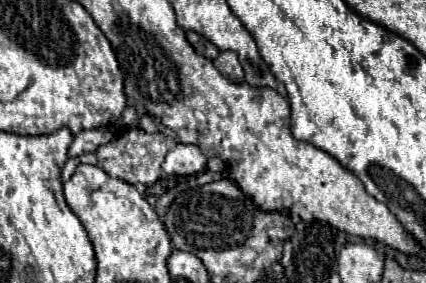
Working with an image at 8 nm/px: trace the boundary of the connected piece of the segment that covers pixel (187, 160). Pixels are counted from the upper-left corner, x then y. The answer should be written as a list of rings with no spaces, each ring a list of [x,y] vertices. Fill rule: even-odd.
[[[177,143],[165,157],[163,171],[167,175],[197,175],[207,165],[207,157],[199,151],[197,145]]]

